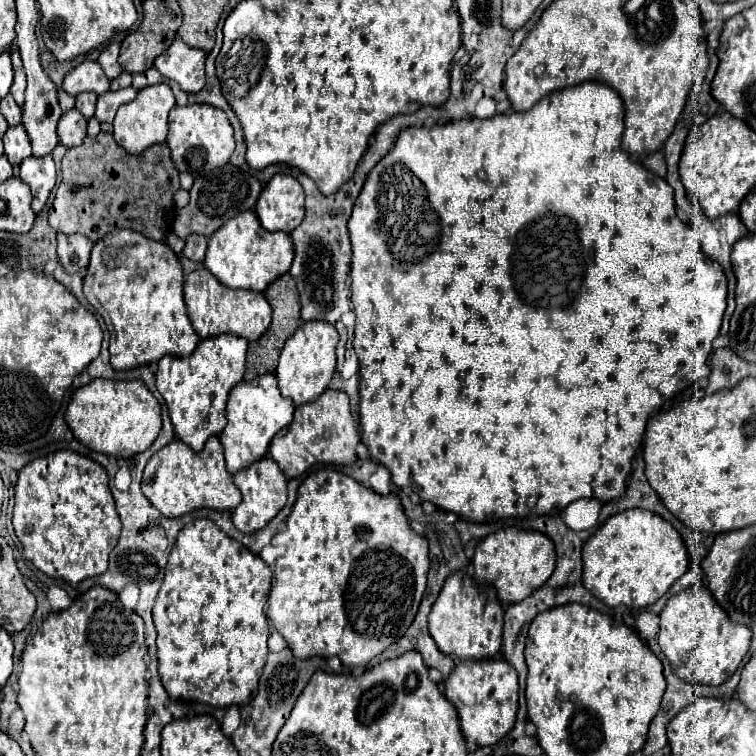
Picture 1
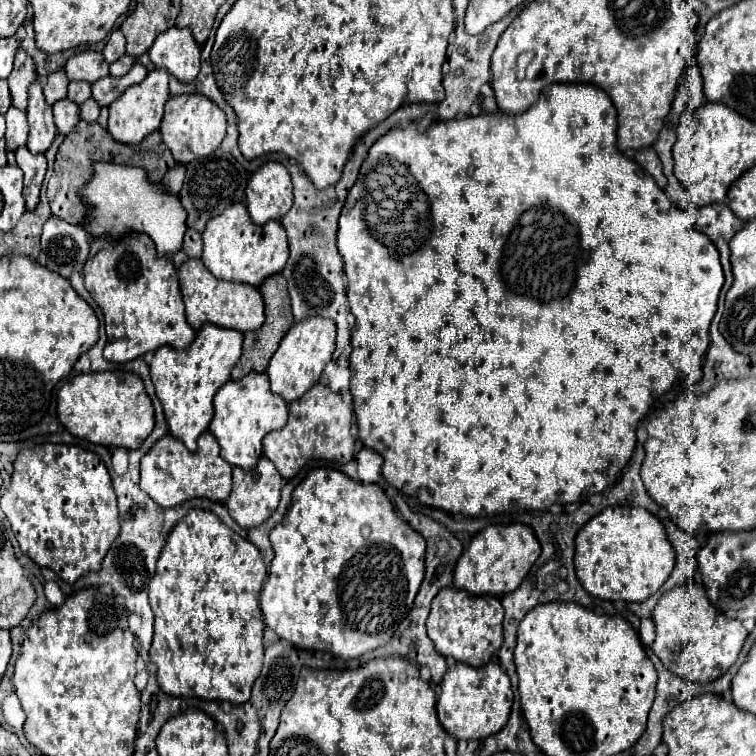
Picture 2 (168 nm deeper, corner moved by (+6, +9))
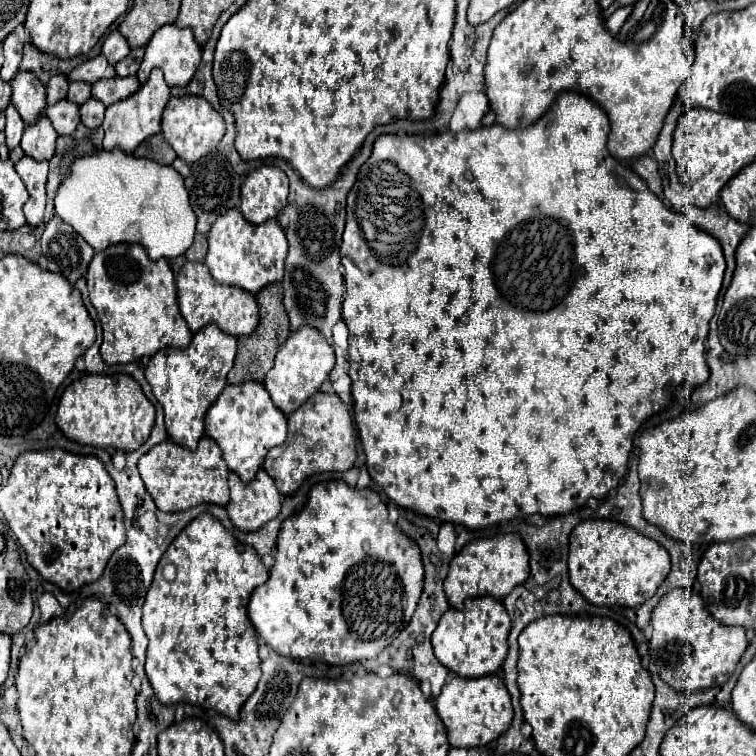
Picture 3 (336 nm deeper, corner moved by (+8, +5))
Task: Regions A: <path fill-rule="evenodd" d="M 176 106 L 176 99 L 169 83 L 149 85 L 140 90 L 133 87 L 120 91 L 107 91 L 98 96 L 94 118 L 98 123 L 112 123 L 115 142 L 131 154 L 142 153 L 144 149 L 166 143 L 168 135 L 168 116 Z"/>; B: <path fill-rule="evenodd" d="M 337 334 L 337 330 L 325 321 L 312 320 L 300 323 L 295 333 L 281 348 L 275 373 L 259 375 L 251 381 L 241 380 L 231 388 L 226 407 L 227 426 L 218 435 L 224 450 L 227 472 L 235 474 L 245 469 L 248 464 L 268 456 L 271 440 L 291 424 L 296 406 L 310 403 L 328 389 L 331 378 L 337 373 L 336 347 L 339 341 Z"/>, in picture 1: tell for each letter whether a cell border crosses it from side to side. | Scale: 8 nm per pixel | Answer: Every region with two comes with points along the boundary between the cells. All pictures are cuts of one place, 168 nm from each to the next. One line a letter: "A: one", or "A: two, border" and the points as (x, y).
A: two, border (138, 90), (131, 100), (123, 104), (116, 111), (112, 122)
B: two, border (274, 373), (278, 390), (289, 398), (295, 406)

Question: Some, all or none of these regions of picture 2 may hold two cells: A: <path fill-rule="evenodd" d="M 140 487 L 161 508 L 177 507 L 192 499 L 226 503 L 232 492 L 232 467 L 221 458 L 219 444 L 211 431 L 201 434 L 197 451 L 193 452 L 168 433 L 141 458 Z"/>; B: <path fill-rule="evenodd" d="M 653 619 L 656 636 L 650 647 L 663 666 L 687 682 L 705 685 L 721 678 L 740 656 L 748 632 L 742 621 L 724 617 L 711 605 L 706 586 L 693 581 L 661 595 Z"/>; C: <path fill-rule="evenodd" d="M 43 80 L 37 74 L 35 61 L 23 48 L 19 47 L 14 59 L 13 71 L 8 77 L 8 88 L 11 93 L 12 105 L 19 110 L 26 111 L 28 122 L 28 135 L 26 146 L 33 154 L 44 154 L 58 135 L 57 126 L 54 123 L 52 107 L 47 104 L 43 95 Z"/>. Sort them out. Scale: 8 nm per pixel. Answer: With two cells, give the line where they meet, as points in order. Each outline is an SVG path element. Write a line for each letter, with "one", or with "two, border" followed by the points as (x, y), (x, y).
A: one
B: one
C: two, border (38, 77), (27, 90), (26, 110)

